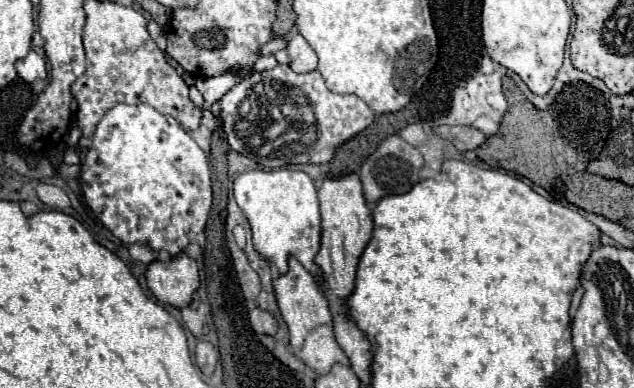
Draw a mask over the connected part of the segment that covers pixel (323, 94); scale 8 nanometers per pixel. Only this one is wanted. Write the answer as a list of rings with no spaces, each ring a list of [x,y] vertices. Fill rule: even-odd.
[[[276,65],[274,69],[254,73],[232,87],[220,101],[212,105],[212,109],[216,105],[220,111],[216,117],[222,119],[228,145],[268,169],[296,163],[328,163],[342,143],[358,135],[374,121],[374,111],[360,97],[336,95],[326,87],[318,71],[294,73],[288,65]],[[270,107],[278,107],[288,123],[282,135],[278,135],[272,143],[270,135],[266,135],[272,123]]]

